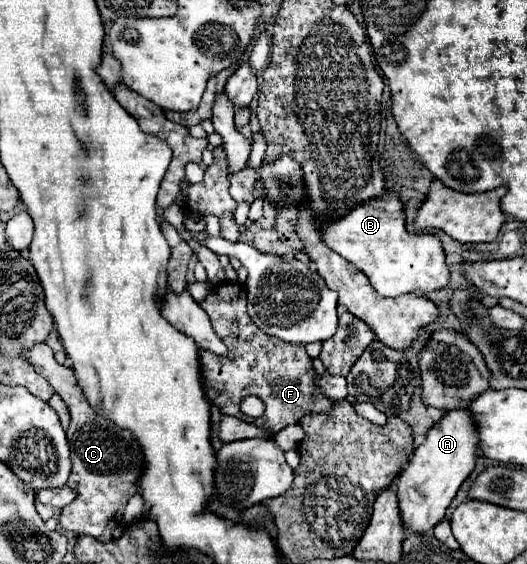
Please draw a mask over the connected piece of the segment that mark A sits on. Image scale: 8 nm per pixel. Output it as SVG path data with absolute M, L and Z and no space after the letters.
M467 405L447 411L443 419L429 429L425 441L415 449L407 469L401 473L395 485L405 527L411 527L415 533L423 533L433 529L433 525L445 517L445 511L457 495L461 483L475 469L479 453L479 433L475 429L475 417Z

